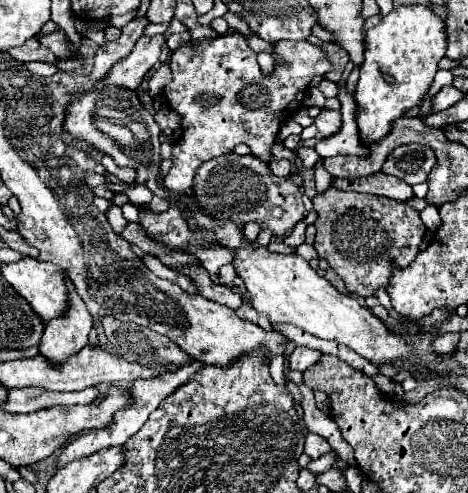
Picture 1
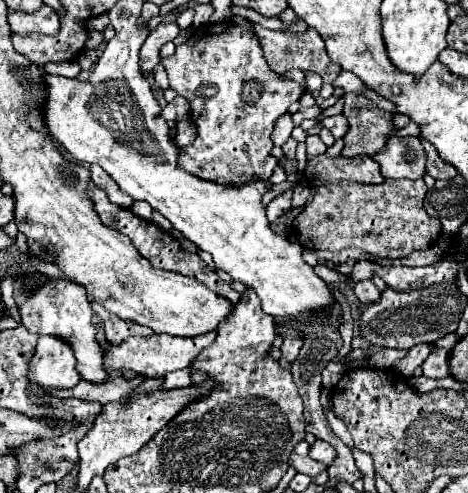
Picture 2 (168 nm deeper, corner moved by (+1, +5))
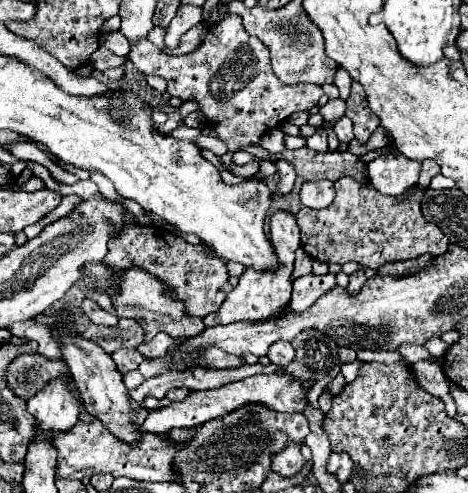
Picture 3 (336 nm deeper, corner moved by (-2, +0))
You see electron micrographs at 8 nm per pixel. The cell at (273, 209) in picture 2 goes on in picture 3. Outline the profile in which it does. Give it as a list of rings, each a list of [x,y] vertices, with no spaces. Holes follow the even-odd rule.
[[[338,68],[334,84],[336,84],[336,86],[338,86],[338,90],[340,90],[340,98],[342,98],[342,100],[346,100],[346,98],[348,98],[348,94],[350,94],[352,78],[350,78],[350,74],[348,74],[344,68]]]

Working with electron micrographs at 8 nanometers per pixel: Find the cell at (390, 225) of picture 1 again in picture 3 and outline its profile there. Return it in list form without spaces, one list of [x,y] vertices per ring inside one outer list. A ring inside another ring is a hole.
[[[340,178],[336,182],[336,198],[328,208],[310,210],[300,208],[296,214],[302,248],[320,262],[358,262],[366,268],[378,270],[386,262],[400,262],[418,258],[420,254],[440,256],[448,250],[448,238],[438,226],[428,224],[420,212],[424,190],[414,192],[406,202],[390,198],[374,190],[372,184],[360,184],[354,178]]]

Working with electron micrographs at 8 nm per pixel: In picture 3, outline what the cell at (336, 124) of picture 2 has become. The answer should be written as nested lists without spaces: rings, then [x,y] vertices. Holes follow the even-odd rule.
[[[348,116],[340,118],[336,122],[336,126],[334,126],[334,132],[336,132],[336,136],[338,136],[340,142],[352,142],[354,134],[352,134],[352,122],[350,122],[350,118]]]

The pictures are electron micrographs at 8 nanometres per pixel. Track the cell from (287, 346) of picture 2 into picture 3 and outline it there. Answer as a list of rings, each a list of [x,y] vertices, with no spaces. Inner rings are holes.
[[[274,342],[268,350],[268,358],[272,364],[288,366],[288,362],[294,358],[294,348],[290,342]]]

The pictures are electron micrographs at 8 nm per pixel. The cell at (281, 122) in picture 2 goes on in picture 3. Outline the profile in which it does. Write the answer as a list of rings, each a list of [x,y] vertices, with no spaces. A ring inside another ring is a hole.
[[[274,128],[274,130],[270,130],[270,132],[266,132],[264,136],[262,136],[262,140],[260,140],[260,146],[264,148],[264,150],[268,150],[270,154],[278,154],[282,148],[284,148],[284,134],[278,130],[278,128]]]

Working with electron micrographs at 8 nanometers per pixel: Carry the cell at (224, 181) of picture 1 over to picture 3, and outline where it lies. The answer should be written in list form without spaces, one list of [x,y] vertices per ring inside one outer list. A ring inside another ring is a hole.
[[[318,180],[318,182],[304,182],[304,188],[300,190],[300,200],[304,206],[320,210],[332,204],[336,196],[334,182],[330,180]]]

